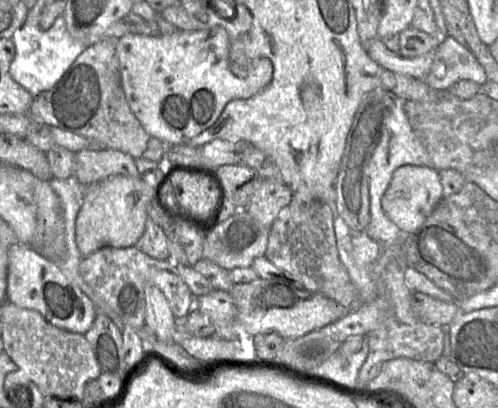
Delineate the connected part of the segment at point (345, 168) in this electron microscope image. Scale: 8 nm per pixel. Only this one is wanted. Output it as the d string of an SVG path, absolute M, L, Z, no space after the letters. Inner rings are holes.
M377 87L364 96L355 112L335 184L334 205L336 216L341 217L352 230L364 231L370 222L368 164L381 139L385 121L394 106L395 98L397 97L385 87Z

